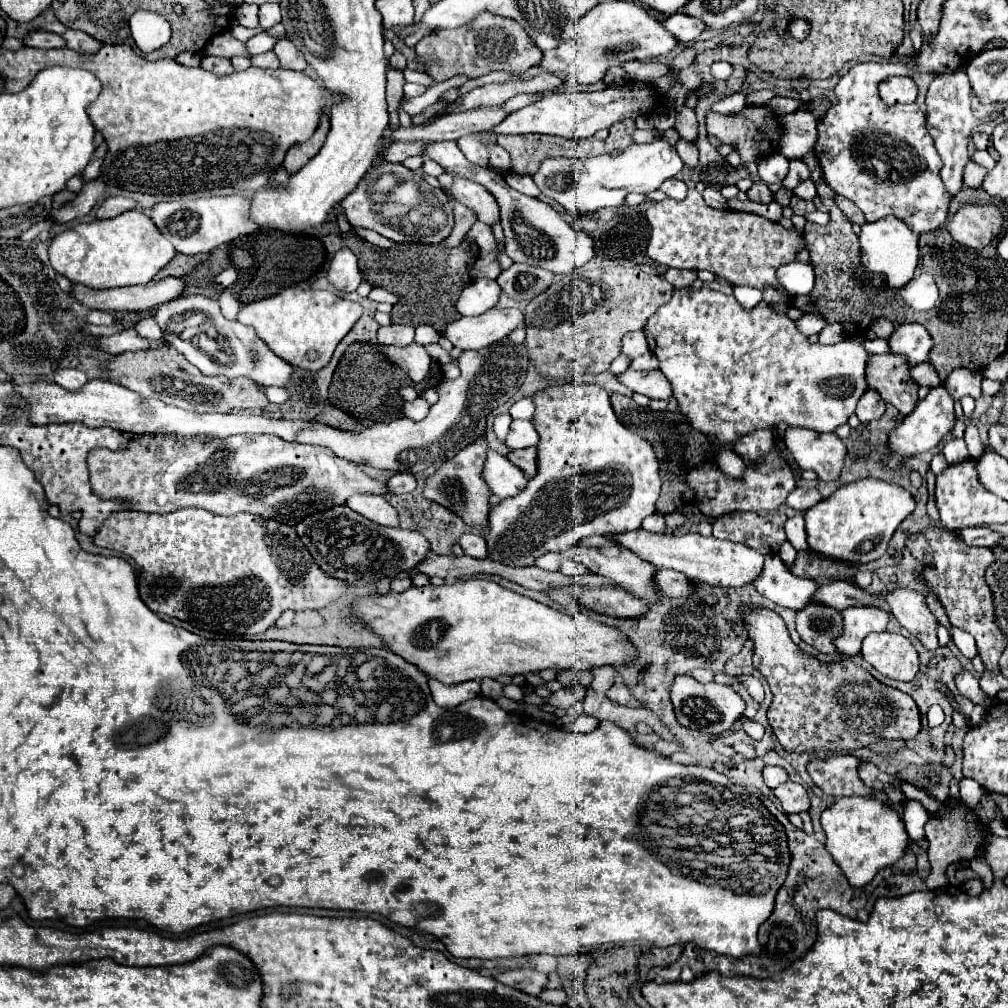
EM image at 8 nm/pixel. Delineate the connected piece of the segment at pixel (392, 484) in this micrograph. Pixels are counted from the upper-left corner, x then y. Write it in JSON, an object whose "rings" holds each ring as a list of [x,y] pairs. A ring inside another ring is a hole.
{"rings":[[[408,472],[394,474],[394,476],[388,480],[388,492],[390,492],[388,496],[412,492],[414,488],[416,488],[416,478],[414,478],[414,474],[408,474]]]}

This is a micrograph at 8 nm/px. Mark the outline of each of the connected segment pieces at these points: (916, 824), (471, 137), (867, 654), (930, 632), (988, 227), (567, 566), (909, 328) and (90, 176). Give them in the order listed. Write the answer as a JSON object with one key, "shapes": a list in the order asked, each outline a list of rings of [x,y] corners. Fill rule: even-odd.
{"shapes":[[[[908,800],[904,806],[904,826],[908,830],[908,836],[916,842],[926,840],[924,824],[928,822],[928,812],[918,800]]],[[[468,134],[464,138],[458,138],[456,144],[472,164],[480,164],[480,166],[488,164],[488,150],[484,142],[478,138],[478,134]]],[[[872,632],[864,638],[860,654],[880,674],[894,680],[912,680],[920,666],[914,646],[902,634]]],[[[896,588],[886,596],[890,610],[894,618],[900,622],[902,628],[906,628],[910,634],[914,634],[926,650],[938,648],[936,638],[936,618],[932,610],[926,604],[926,598],[910,588]]],[[[962,204],[958,214],[948,222],[952,238],[970,248],[984,248],[1002,232],[1002,216],[996,206]]],[[[566,558],[560,566],[560,572],[566,576],[580,576],[580,574],[588,574],[588,568],[584,568],[580,562]]],[[[900,324],[888,338],[890,352],[902,354],[908,360],[908,366],[918,366],[928,360],[932,340],[924,326],[920,324]]],[[[100,144],[100,146],[96,148],[92,160],[88,162],[88,168],[80,174],[80,176],[84,178],[84,182],[88,182],[88,180],[96,180],[96,178],[100,176],[100,164],[102,164],[104,154],[106,154],[106,144]]]]}

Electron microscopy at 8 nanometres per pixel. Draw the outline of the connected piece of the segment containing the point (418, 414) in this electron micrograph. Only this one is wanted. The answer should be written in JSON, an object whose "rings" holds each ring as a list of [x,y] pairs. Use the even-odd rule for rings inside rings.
{"rings":[[[418,396],[418,398],[412,400],[412,402],[404,402],[404,404],[402,404],[402,414],[404,414],[406,418],[414,420],[414,422],[420,422],[422,418],[426,418],[428,410],[430,410],[430,404],[428,404],[422,396]]]}

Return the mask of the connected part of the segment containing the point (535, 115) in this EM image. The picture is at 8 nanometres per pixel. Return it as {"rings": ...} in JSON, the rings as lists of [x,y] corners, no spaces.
{"rings":[[[628,82],[624,86],[604,88],[598,92],[554,92],[518,112],[508,114],[506,120],[492,130],[492,136],[534,132],[562,138],[590,138],[598,130],[610,128],[624,118],[638,118],[642,114],[648,114],[656,106],[656,98],[656,92],[642,82]]]}

